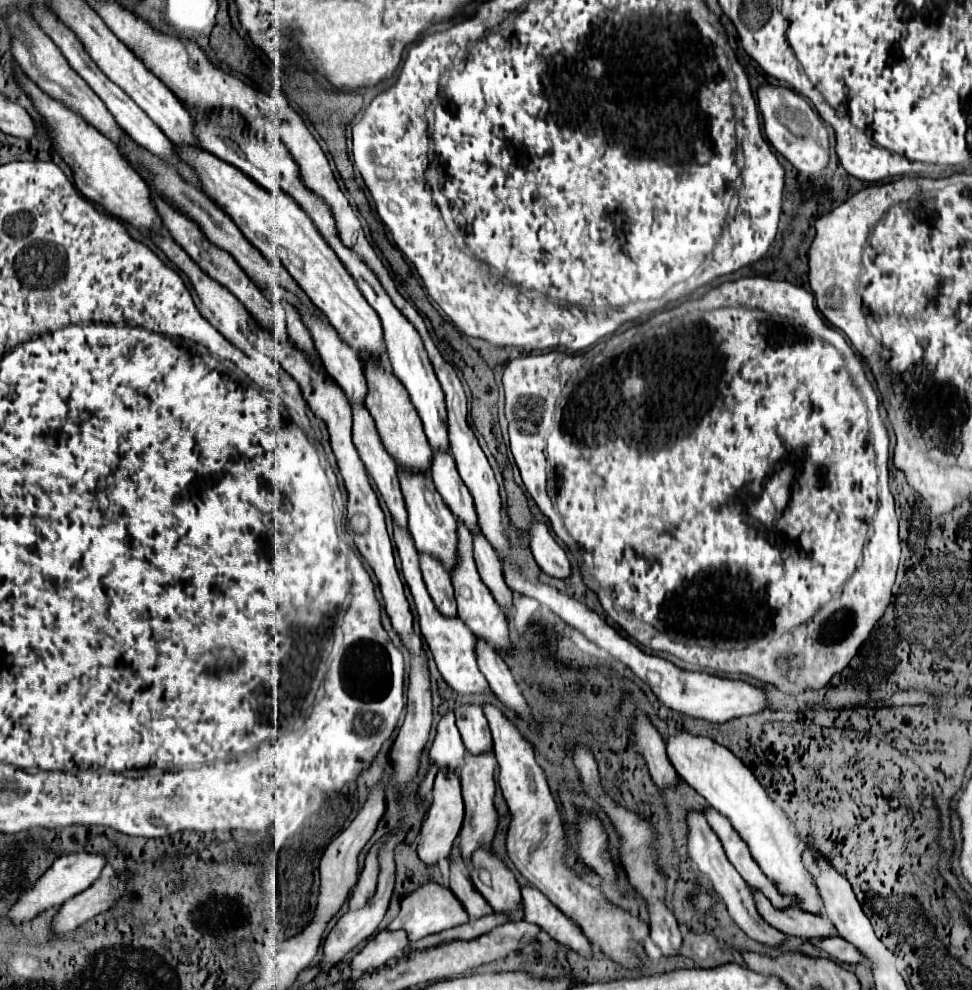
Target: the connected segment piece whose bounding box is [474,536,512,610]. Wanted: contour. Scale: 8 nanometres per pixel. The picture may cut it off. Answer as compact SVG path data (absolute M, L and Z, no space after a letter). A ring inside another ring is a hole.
M484 536L474 538L474 560L476 560L476 568L478 568L480 578L488 586L488 590L492 592L496 604L502 610L508 610L512 606L512 590L506 586L506 582L502 578L500 560Z

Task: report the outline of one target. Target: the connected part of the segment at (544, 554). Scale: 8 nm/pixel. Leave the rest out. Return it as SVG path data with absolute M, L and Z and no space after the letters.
M532 520L526 532L530 536L530 550L542 572L554 578L568 578L570 562L566 558L566 552L556 544L548 524L542 520Z

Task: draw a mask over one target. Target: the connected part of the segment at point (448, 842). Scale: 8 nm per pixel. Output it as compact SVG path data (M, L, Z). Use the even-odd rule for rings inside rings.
M440 770L436 776L436 782L434 782L434 788L432 788L432 802L430 802L426 818L420 826L420 834L418 834L420 838L416 844L418 858L424 864L434 866L434 864L450 862L450 852L452 852L454 840L458 836L462 818L464 818L464 804L462 804L462 796L460 796L460 780L456 774L446 774L446 770Z

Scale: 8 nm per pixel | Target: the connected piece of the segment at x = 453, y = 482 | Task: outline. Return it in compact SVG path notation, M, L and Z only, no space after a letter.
M434 454L434 472L432 480L436 490L440 492L444 504L452 510L452 514L472 532L480 534L478 514L474 510L474 498L468 492L466 484L458 476L452 454Z

